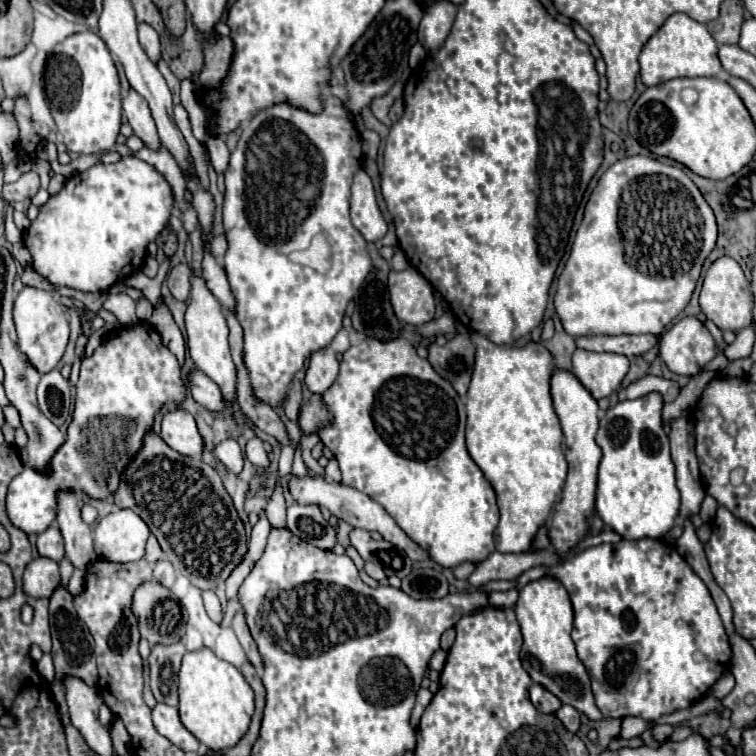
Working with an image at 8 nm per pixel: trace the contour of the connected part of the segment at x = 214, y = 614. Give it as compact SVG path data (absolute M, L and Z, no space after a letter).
M204 591L202 597L204 597L204 605L206 605L206 611L208 611L210 619L220 625L222 623L222 607L220 607L220 601L218 601L216 593L214 591Z

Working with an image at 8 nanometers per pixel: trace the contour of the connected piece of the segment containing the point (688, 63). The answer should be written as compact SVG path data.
M674 13L650 37L640 53L640 77L646 87L676 79L676 77L714 77L722 75L724 67L718 59L718 45L706 25L690 19L684 13Z

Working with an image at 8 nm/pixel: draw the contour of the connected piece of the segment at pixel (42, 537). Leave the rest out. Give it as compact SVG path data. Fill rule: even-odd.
M56 525L48 527L44 533L38 535L36 547L38 547L40 557L48 557L48 559L58 563L64 557L64 541L62 541L60 529Z

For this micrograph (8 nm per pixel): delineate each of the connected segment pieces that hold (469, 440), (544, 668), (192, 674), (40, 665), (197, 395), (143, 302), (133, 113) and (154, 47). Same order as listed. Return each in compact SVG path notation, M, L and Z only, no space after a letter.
M472 333L472 341L476 345L476 365L466 401L466 447L496 493L500 509L500 523L495 530L496 551L524 553L532 547L538 529L548 523L568 473L568 463L562 453L562 429L550 395L550 377L556 371L556 365L552 353L540 343L528 343L524 349L500 347L480 333Z
M556 579L532 581L520 589L520 597L514 611L524 637L520 649L522 667L532 677L532 681L544 685L544 689L552 691L552 695L556 695L562 701L562 705L576 707L588 719L592 721L606 719L594 703L590 689L590 675L582 665L582 661L578 659L574 643L570 639L574 615L568 591Z
M210 649L190 651L184 655L178 691L180 721L206 747L214 751L234 747L248 731L254 715L254 691L234 665L218 659Z
M44 654L43 657L36 663L36 669L48 683L52 683L55 678L55 668L52 654Z
M190 371L188 373L188 387L190 387L190 393L194 397L196 403L204 405L208 411L224 411L224 399L222 399L222 393L218 389L218 385L208 379L202 371Z
M140 297L136 301L136 315L140 321L146 321L152 315L152 303L146 297Z
M130 89L122 97L122 109L124 109L126 117L128 117L128 123L134 129L134 135L138 135L144 141L146 147L158 149L160 139L158 139L158 133L156 133L156 125L154 125L150 107L148 107L148 101L142 95L138 95L136 91Z
M140 23L140 25L138 25L138 39L140 39L140 45L144 47L144 51L148 53L148 57L156 63L156 61L160 59L158 33L156 33L148 23Z

